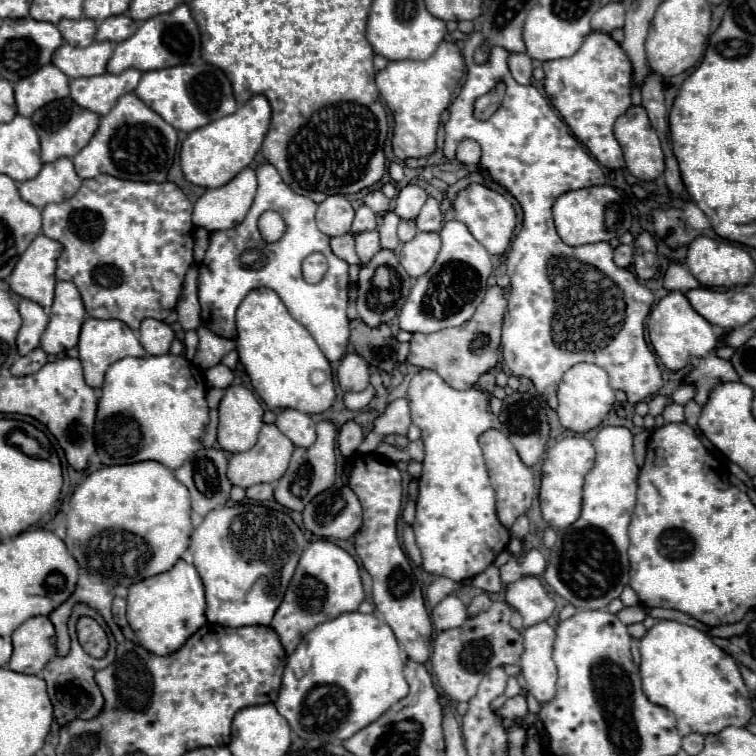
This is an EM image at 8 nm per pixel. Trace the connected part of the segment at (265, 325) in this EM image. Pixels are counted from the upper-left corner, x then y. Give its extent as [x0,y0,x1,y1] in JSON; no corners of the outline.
[237,288,335,414]

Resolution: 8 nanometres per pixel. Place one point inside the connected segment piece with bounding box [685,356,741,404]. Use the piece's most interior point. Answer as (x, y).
(711, 371)

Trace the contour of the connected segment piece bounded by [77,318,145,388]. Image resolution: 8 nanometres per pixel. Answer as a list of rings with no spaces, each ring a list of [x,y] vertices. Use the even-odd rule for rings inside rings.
[[[89,318],[83,322],[77,350],[79,350],[79,360],[81,360],[83,372],[85,372],[85,382],[91,388],[103,386],[103,378],[105,378],[105,372],[111,366],[111,362],[117,362],[119,358],[125,358],[125,356],[135,356],[135,358],[145,356],[143,346],[139,344],[135,332],[129,326],[123,326],[123,322],[119,322],[119,320],[97,320],[97,318]]]

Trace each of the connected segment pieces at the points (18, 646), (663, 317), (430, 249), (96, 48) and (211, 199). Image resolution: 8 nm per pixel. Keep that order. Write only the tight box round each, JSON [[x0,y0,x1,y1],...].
[[9,616,55,674],[647,292,717,372],[401,232,441,278],[53,42,113,78],[193,168,257,232]]

